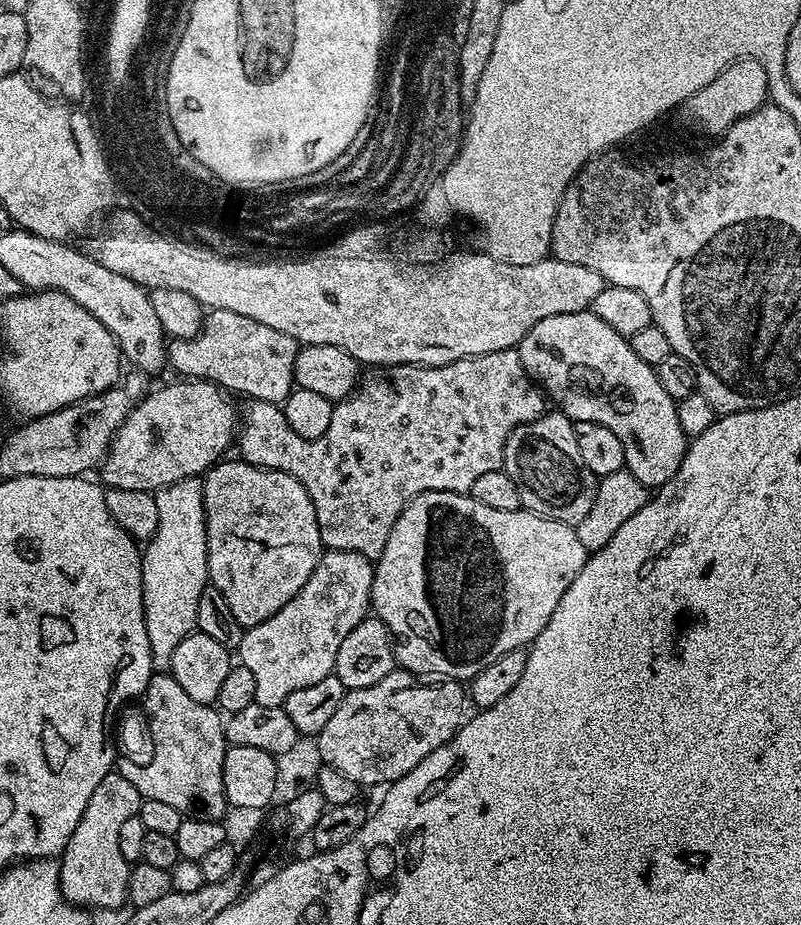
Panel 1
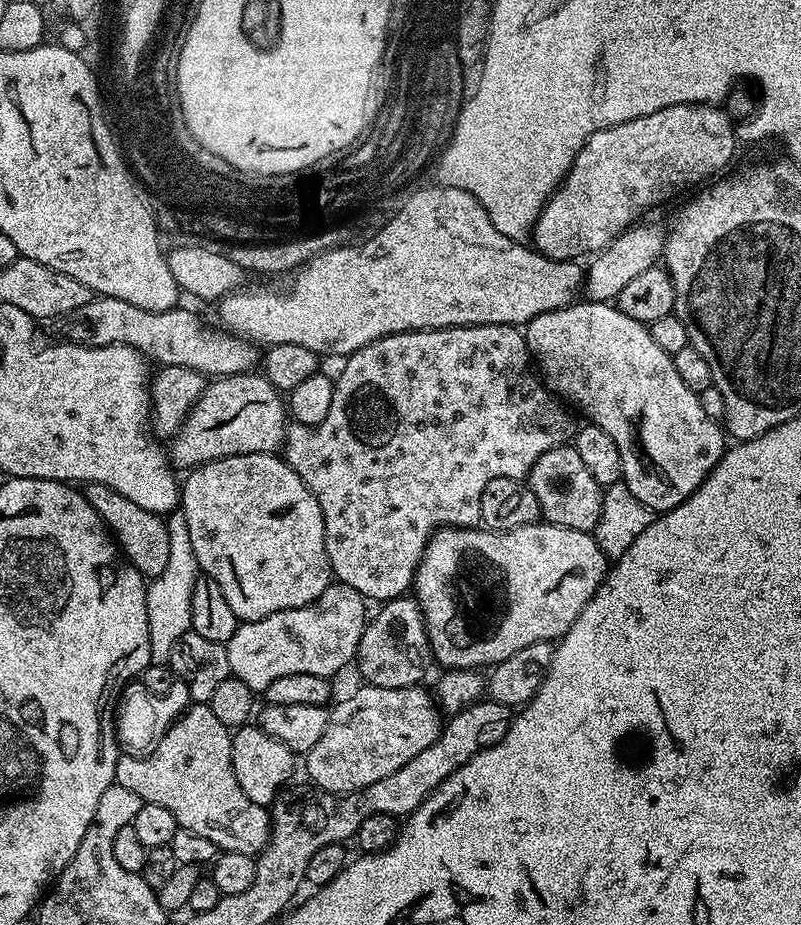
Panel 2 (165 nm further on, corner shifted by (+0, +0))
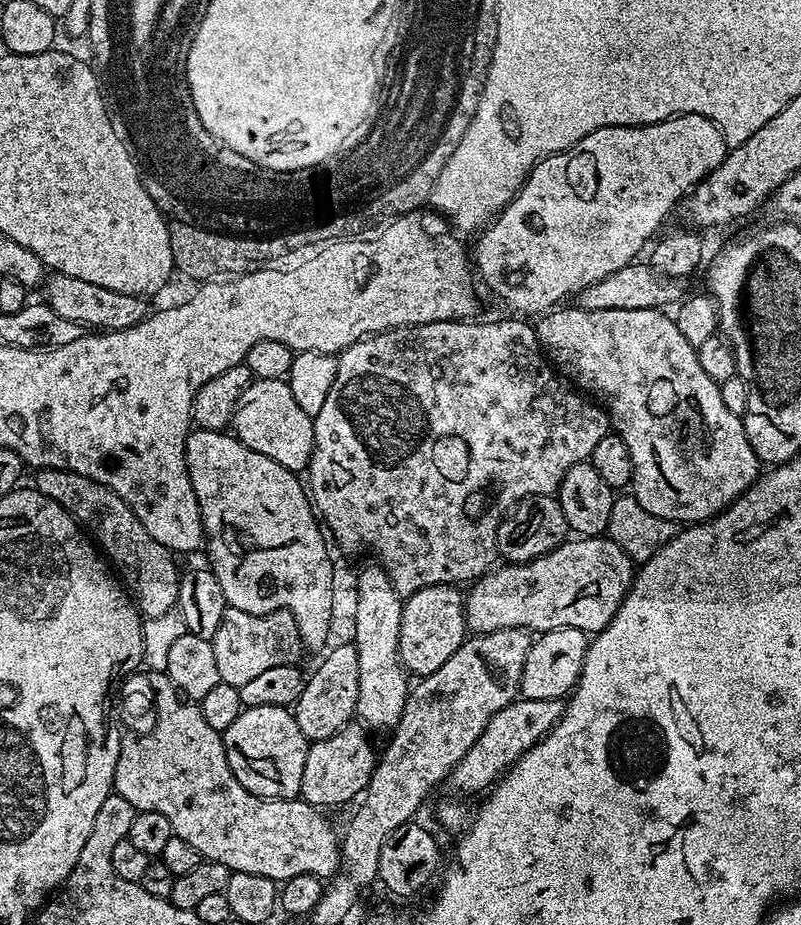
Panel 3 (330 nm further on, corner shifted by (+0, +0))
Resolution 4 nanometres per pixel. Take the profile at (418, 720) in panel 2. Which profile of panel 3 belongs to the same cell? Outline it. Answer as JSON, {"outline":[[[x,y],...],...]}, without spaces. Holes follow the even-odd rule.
{"outline":[[[353,722],[330,738],[311,741],[306,754],[306,766],[302,770],[299,799],[321,810],[327,809],[327,804],[344,804],[352,799],[355,801],[372,781],[372,772],[376,769],[378,759],[377,749],[372,749],[367,734],[359,723]]]}

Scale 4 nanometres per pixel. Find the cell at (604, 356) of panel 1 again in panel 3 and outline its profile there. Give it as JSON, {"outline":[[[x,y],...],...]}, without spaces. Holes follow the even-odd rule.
{"outline":[[[560,306],[553,311],[543,313],[534,324],[536,337],[545,357],[551,361],[561,377],[571,381],[581,393],[591,393],[593,397],[600,396],[596,398],[606,409],[615,435],[620,436],[622,442],[626,442],[626,450],[630,450],[630,458],[634,462],[630,492],[631,495],[635,496],[636,501],[640,503],[642,510],[646,510],[658,518],[675,520],[677,525],[680,526],[703,524],[705,520],[713,520],[718,513],[726,511],[756,481],[757,476],[761,475],[762,465],[746,438],[743,419],[730,414],[730,409],[726,407],[726,402],[722,402],[720,385],[713,382],[710,374],[706,374],[706,370],[702,370],[702,366],[698,366],[696,348],[690,342],[686,342],[686,338],[678,330],[675,319],[667,311],[659,308],[647,308],[646,310],[594,310],[591,312],[579,306],[568,307],[572,306]]]}

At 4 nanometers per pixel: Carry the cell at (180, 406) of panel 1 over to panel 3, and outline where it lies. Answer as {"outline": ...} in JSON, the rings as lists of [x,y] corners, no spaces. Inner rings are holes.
{"outline":[[[253,379],[252,384],[242,390],[242,398],[238,398],[234,406],[230,428],[247,448],[266,454],[266,458],[274,458],[278,466],[286,466],[286,470],[297,474],[307,469],[314,450],[314,426],[312,417],[300,409],[294,394],[290,394],[287,379]]]}

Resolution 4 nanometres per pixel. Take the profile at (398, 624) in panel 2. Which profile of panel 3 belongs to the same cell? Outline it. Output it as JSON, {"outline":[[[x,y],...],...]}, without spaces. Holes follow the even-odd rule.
{"outline":[[[435,584],[418,590],[404,600],[402,630],[398,634],[400,662],[413,677],[434,674],[458,646],[462,646],[468,632],[464,620],[465,593],[455,584]]]}

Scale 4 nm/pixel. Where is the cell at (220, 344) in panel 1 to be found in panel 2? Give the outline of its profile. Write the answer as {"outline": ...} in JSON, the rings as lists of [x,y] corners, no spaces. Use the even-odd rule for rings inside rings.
{"outline":[[[96,296],[86,302],[86,306],[78,306],[78,310],[70,310],[70,314],[47,321],[46,328],[50,335],[56,336],[52,338],[69,344],[85,344],[88,348],[125,344],[141,352],[149,361],[157,360],[157,365],[186,366],[198,370],[205,378],[236,376],[240,372],[252,372],[255,364],[257,367],[258,348],[251,340],[235,332],[212,329],[204,324],[198,313],[184,307],[155,312],[130,306],[130,302],[122,302],[122,298]]]}

